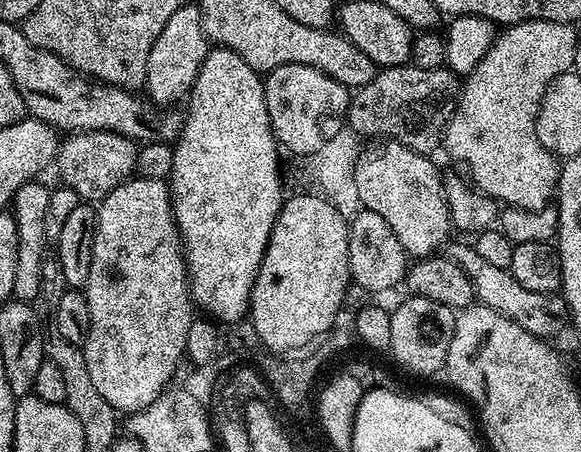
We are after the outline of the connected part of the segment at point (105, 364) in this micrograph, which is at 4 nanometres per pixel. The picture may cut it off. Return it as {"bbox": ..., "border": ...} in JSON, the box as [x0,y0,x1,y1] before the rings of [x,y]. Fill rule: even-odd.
{"bbox":[82,177,194,413],"border":[[[133,177],[127,179],[118,189],[111,191],[105,199],[99,200],[96,212],[96,232],[94,233],[94,257],[90,261],[90,277],[87,287],[83,288],[84,296],[90,305],[90,333],[82,344],[86,357],[86,369],[90,369],[90,381],[94,381],[94,389],[110,401],[110,405],[118,413],[135,413],[146,409],[165,391],[176,371],[176,366],[185,358],[187,349],[187,333],[194,320],[194,304],[192,292],[188,290],[188,265],[184,262],[184,245],[180,242],[180,231],[176,228],[176,218],[172,216],[172,192],[169,184],[163,179],[146,179]]]}

